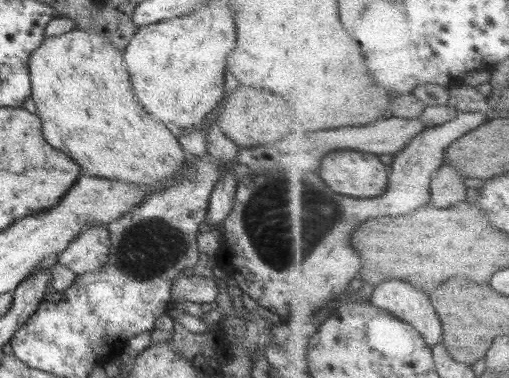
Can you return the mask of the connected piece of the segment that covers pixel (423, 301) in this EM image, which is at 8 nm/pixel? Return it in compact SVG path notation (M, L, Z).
M395 279L377 287L372 301L377 307L383 307L393 315L412 323L423 333L431 347L444 343L444 320L425 291L413 287L411 283Z

